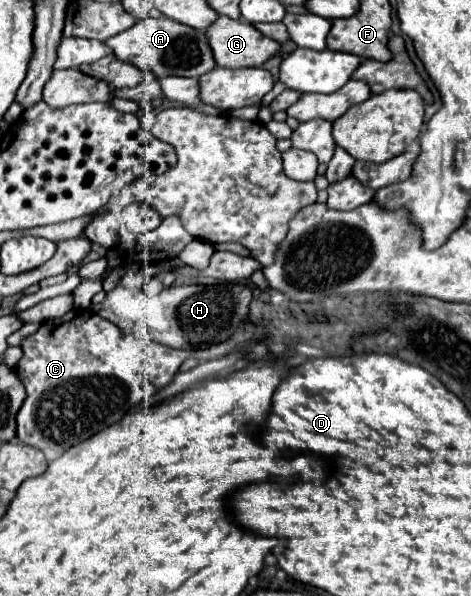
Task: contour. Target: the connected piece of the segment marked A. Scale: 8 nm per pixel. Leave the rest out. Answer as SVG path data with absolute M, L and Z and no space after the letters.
M143 18L137 20L129 30L111 36L105 40L109 48L113 48L115 56L123 62L135 64L141 70L163 78L163 76L193 76L199 78L201 74L215 68L213 52L207 44L207 36L203 30L193 30L171 18Z

